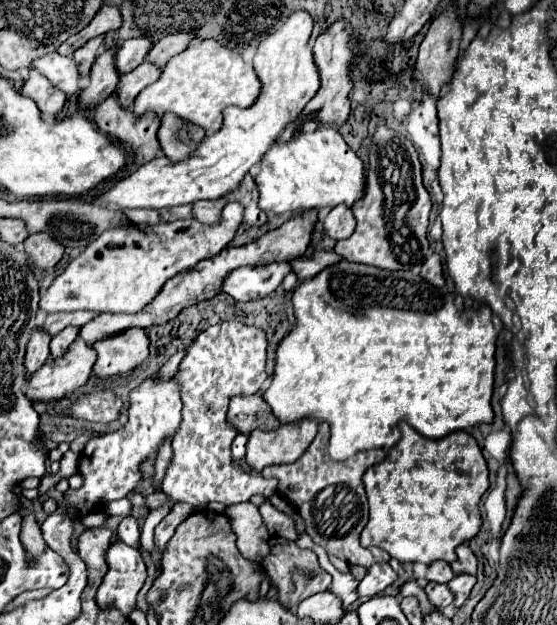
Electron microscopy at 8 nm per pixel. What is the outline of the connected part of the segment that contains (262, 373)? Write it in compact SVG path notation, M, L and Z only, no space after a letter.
M238 321L218 323L202 331L194 343L188 347L178 381L182 393L182 423L178 435L172 439L174 457L172 465L162 483L162 491L168 501L158 509L150 511L142 527L142 549L150 553L154 547L154 527L170 513L176 501L188 501L192 507L208 505L220 501L224 505L234 505L248 501L252 495L260 493L270 497L278 491L278 479L266 479L258 473L250 473L232 461L230 445L238 431L228 423L228 403L234 395L250 395L264 387L266 383L266 347L268 339L262 329L248 327Z

